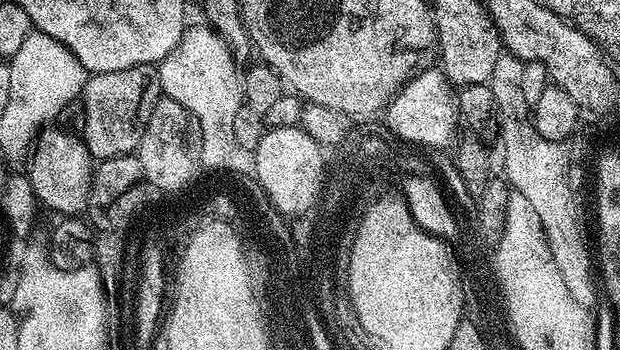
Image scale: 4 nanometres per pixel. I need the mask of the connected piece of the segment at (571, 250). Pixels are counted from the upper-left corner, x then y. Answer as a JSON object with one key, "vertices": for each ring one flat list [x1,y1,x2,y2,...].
{"vertices":[[502,53,499,61,495,61,495,69,491,72,488,82,497,106,495,118,499,144,501,143,501,151,505,154,504,174,511,180,512,186,531,201,539,221,543,221,543,233,547,237,551,257,563,277,563,282,569,284,569,289,581,303,596,303,599,301,599,293,593,285,595,259,593,255,585,259,586,255,591,253,591,247,589,243,581,247,584,237,577,231,578,222,573,212,569,187,566,187,567,163,571,159,565,154,566,148,562,144,547,141,547,137,539,137,535,129,533,112,527,105,526,95,523,94,525,65,525,60]]}

